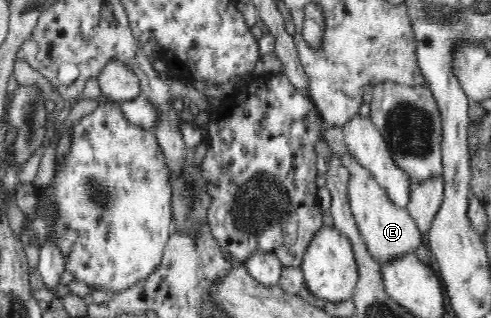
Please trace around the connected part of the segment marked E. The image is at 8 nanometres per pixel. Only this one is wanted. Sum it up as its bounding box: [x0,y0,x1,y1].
[338,152,423,263]

